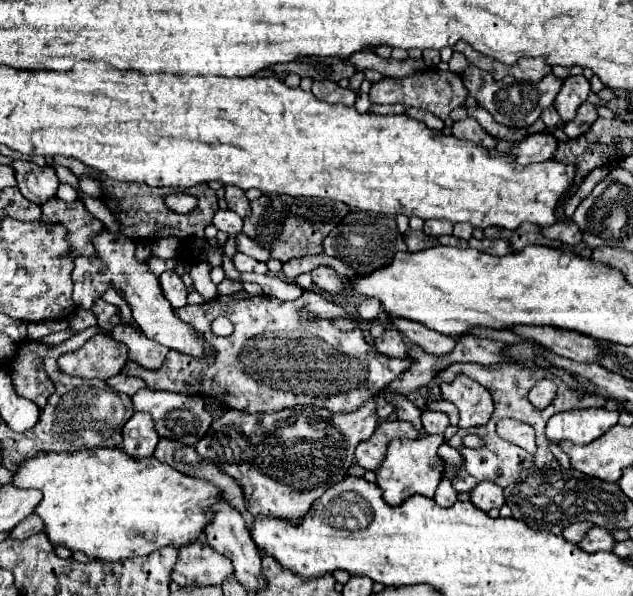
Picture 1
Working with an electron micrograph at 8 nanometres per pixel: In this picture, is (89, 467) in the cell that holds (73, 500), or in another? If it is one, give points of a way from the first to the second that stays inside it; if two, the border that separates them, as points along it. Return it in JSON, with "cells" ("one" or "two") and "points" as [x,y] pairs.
{"cells":"one","points":[[82,465]]}

